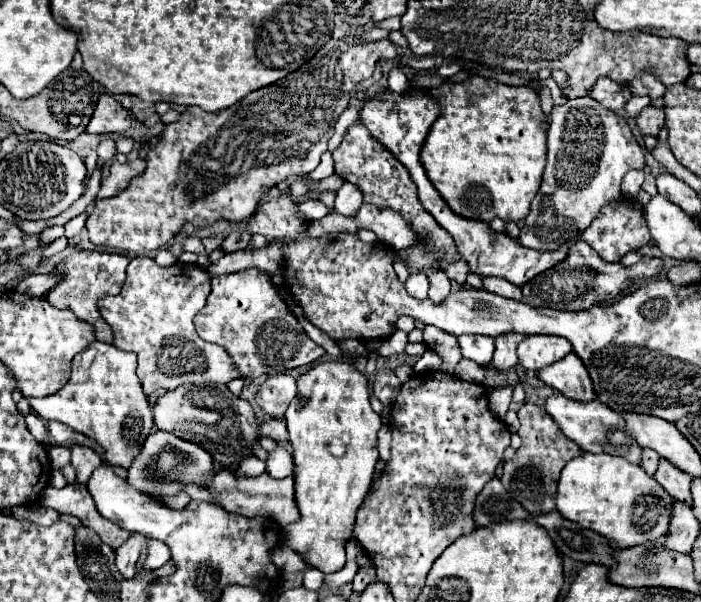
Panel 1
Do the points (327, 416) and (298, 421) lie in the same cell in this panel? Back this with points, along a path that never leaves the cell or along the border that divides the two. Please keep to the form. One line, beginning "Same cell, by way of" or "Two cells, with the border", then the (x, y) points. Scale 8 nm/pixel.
Same cell, by way of (312, 418)

